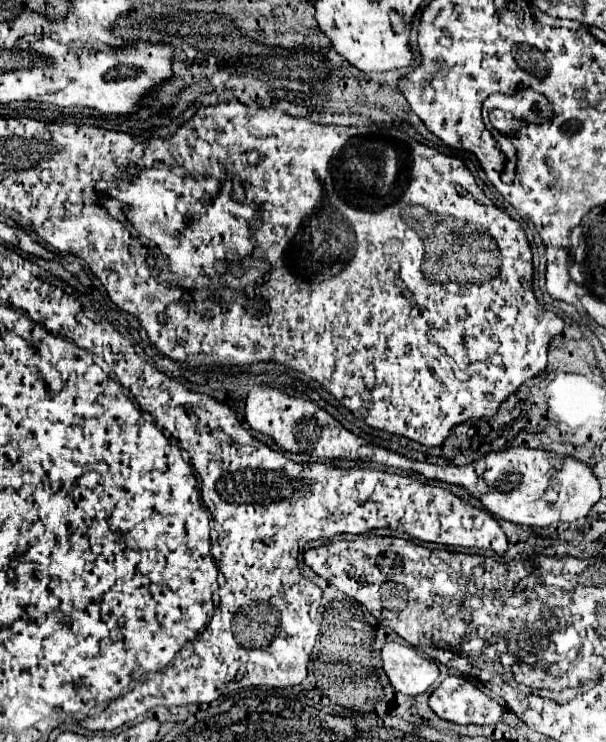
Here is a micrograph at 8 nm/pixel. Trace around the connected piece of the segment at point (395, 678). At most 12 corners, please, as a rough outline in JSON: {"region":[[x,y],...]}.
{"region":[[401,643],[381,661],[393,689],[421,695],[439,677],[437,663]]}

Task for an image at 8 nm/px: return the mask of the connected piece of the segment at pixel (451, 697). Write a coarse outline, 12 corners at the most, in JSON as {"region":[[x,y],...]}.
{"region":[[463,675],[447,677],[429,707],[451,723],[493,725],[503,707]]}

